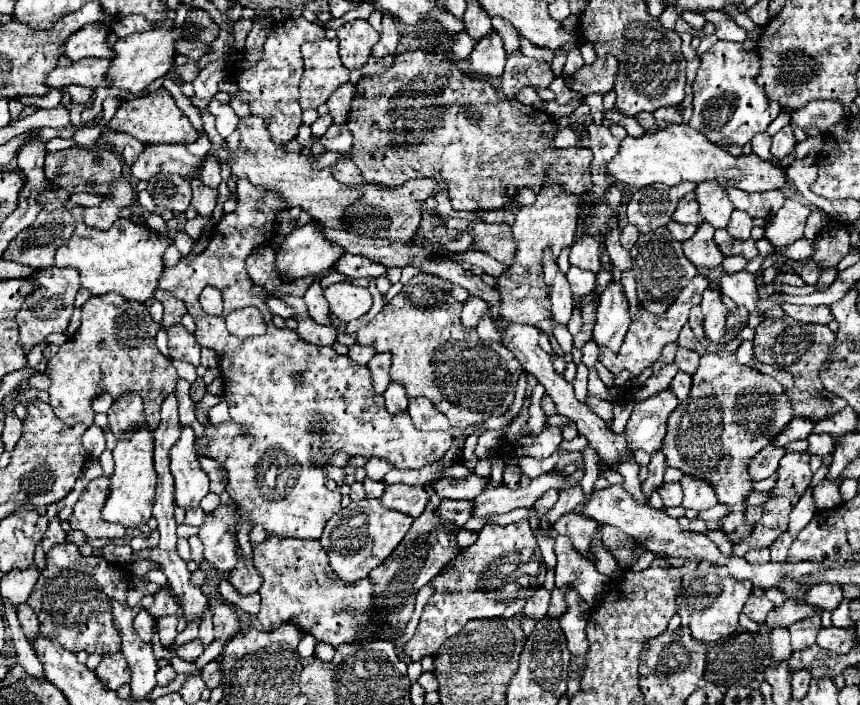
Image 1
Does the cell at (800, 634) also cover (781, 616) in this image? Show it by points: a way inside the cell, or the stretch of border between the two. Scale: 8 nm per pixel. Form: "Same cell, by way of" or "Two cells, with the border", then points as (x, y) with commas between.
Two cells, with the border (788, 627), (791, 626), (791, 624), (794, 624), (795, 622), (809, 620), (810, 617), (813, 617), (818, 613), (820, 614)

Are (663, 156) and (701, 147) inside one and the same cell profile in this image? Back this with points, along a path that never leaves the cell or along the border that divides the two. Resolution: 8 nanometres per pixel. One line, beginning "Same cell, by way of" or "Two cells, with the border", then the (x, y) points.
Same cell, by way of (682, 148)

